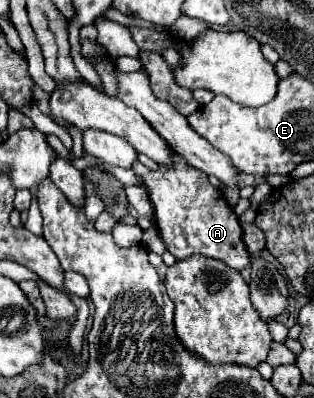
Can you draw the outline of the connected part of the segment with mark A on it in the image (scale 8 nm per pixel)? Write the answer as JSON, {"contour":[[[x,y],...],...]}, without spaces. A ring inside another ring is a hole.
{"contour":[[[176,158],[172,168],[164,168],[160,166],[158,170],[148,170],[144,168],[140,162],[134,162],[132,170],[144,178],[146,182],[146,190],[150,194],[150,202],[154,206],[154,222],[158,224],[160,236],[164,238],[168,250],[174,254],[176,260],[184,260],[192,254],[200,254],[200,256],[208,256],[214,260],[220,260],[228,266],[232,266],[234,270],[244,270],[244,266],[248,266],[250,262],[250,254],[242,242],[242,226],[238,216],[234,214],[234,210],[228,206],[222,190],[214,188],[208,182],[208,176],[202,170],[196,170],[194,166],[188,166],[188,162],[184,162],[184,158]]]}

